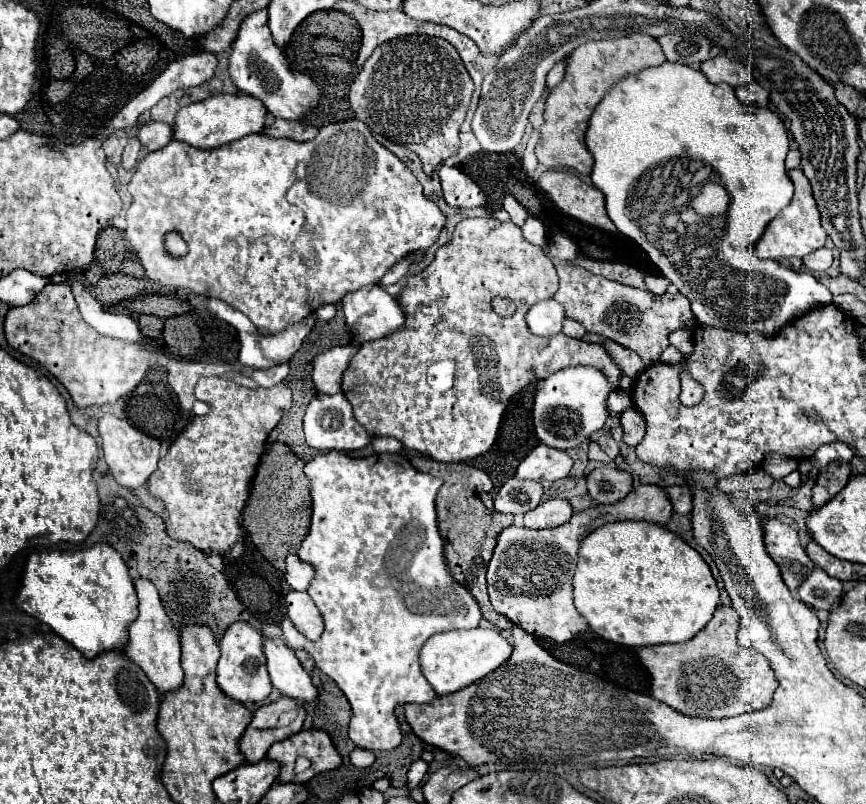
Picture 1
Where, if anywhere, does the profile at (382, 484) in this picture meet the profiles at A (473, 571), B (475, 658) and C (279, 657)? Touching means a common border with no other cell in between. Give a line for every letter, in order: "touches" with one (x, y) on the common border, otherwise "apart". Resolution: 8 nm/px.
A: touches (443, 539)
B: touches (425, 642)
C: touches (287, 643)

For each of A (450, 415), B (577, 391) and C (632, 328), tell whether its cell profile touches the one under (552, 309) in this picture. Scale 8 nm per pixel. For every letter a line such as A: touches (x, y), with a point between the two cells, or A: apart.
A: touches (527, 324)
B: apart
C: touches (561, 305)

